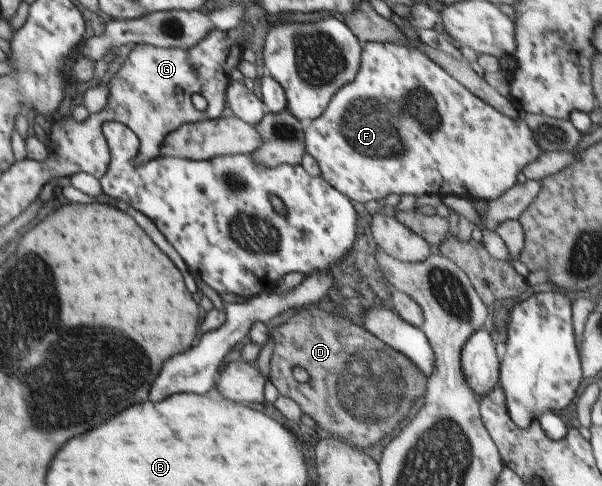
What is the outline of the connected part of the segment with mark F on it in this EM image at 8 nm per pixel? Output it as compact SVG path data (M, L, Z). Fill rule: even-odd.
M368 41L364 44L364 68L360 68L360 76L356 75L356 80L353 80L352 84L348 83L348 88L340 88L340 96L336 96L336 100L332 100L332 108L327 108L318 119L310 122L304 138L306 152L318 162L320 174L324 180L327 180L332 188L339 189L341 193L344 193L344 196L360 202L360 204L364 204L368 200L386 198L388 194L396 194L396 196L412 194L417 197L428 194L439 195L441 198L452 195L473 200L496 200L515 186L516 175L521 172L522 168L534 160L538 160L542 154L542 148L538 148L538 144L534 142L532 130L528 128L528 124L524 122L522 116L518 119L504 116L502 112L498 112L493 106L474 96L473 92L466 90L460 82L454 80L450 74L446 74L436 62L432 62L416 46L408 48L408 46L391 42Z

